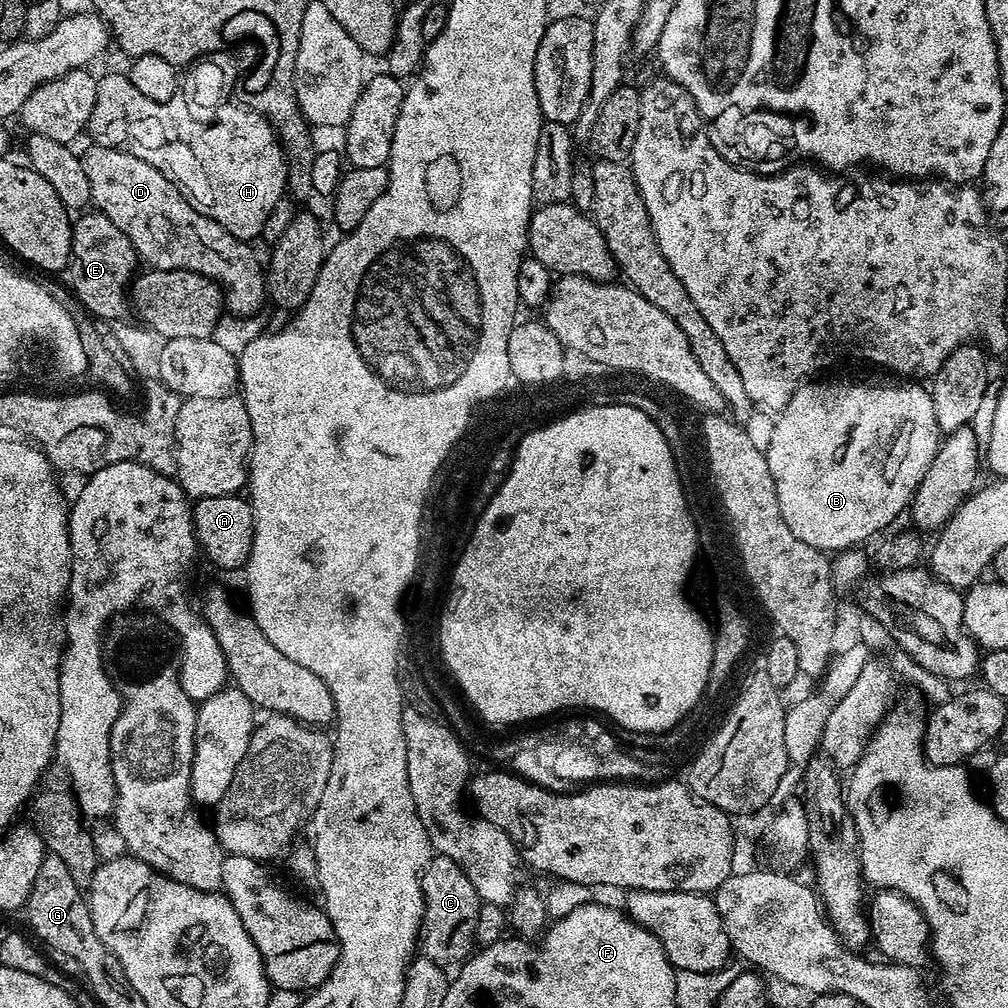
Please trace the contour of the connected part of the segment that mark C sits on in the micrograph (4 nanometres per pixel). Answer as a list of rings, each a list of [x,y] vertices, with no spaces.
[[[435,855],[420,878],[423,892],[423,916],[417,937],[419,953],[443,968],[458,966],[471,955],[474,948],[473,923],[482,901],[458,864],[450,858]]]

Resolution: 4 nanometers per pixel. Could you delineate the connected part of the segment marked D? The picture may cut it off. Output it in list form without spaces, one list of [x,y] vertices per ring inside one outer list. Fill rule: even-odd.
[[[92,146],[89,149],[88,153],[83,153],[82,161],[85,178],[89,182],[91,203],[106,218],[110,218],[110,222],[114,222],[114,226],[118,226],[126,238],[130,238],[137,257],[143,263],[145,260],[149,269],[201,272],[227,289],[226,308],[233,316],[248,318],[251,312],[259,310],[260,303],[266,300],[266,276],[261,261],[260,264],[256,261],[255,254],[248,249],[251,247],[245,241],[231,236],[221,224],[204,215],[165,173],[150,166],[150,162],[142,162],[142,158],[134,158],[134,154],[120,152],[117,148]]]

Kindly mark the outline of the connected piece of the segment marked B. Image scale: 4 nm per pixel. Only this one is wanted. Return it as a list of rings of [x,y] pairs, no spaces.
[[[817,379],[815,382],[805,382],[798,385],[792,392],[792,397],[785,402],[775,417],[776,425],[772,428],[772,437],[766,444],[766,455],[768,457],[768,466],[770,474],[776,487],[776,498],[780,507],[780,514],[786,526],[806,546],[829,550],[828,548],[848,548],[851,546],[860,546],[863,540],[871,538],[875,532],[883,533],[888,523],[899,514],[900,511],[907,509],[912,503],[912,495],[916,493],[917,486],[922,482],[934,454],[940,448],[942,433],[936,415],[934,414],[934,402],[932,393],[927,387],[924,388],[920,382],[896,382],[900,384],[868,384],[864,385],[862,381],[856,380],[853,384],[831,384],[828,380]]]

